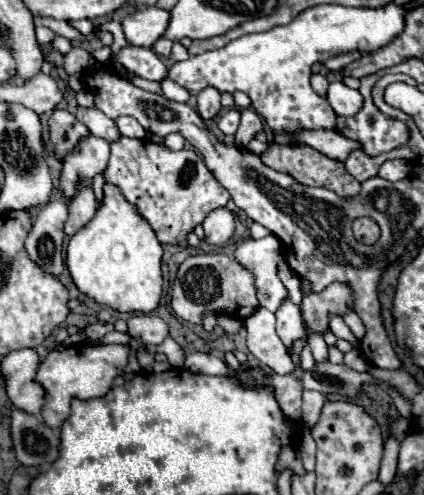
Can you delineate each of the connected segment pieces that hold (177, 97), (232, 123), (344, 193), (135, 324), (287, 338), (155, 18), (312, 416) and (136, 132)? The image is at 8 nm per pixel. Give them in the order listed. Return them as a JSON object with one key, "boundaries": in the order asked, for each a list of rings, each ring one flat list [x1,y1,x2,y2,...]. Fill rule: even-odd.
{"boundaries":[[[169,78,161,82,161,88,163,88,163,94,165,94,169,100,175,100,175,102,187,102,189,96,191,96,187,88,175,84,175,82,169,80]],[[237,108,225,110,225,114,219,118,219,130,223,134,235,134,239,128,239,118,241,118,241,112]],[[269,142,269,148,261,154,261,160,263,160,263,164,267,164,273,170,283,172,283,174,289,174,291,178,295,178,303,186,327,188,327,190,339,194,341,198,353,198,361,190,361,184,345,170,343,162,333,160,333,158,327,158,321,152,315,152,313,148,307,148,307,146,287,146,287,144]],[[135,314,129,318,127,324,129,324,129,334,147,346,161,344,169,334,167,324,153,314]],[[287,296,279,310,275,312,277,316,277,334,283,340,283,344,289,348,293,340,303,338,303,322,301,322,301,312,299,306]],[[151,6,147,10,139,10,135,14,125,16,123,32,129,44,151,48,167,30,171,14,159,6]],[[303,392,303,422,309,428,315,428,315,424,321,418,321,410,325,404,325,396,321,392]],[[119,116,117,120,117,126,119,126,119,132,123,134,123,136,131,136,131,138,145,138,147,136,147,132,143,130,143,126,135,120,135,118,131,118,131,116]]]}

